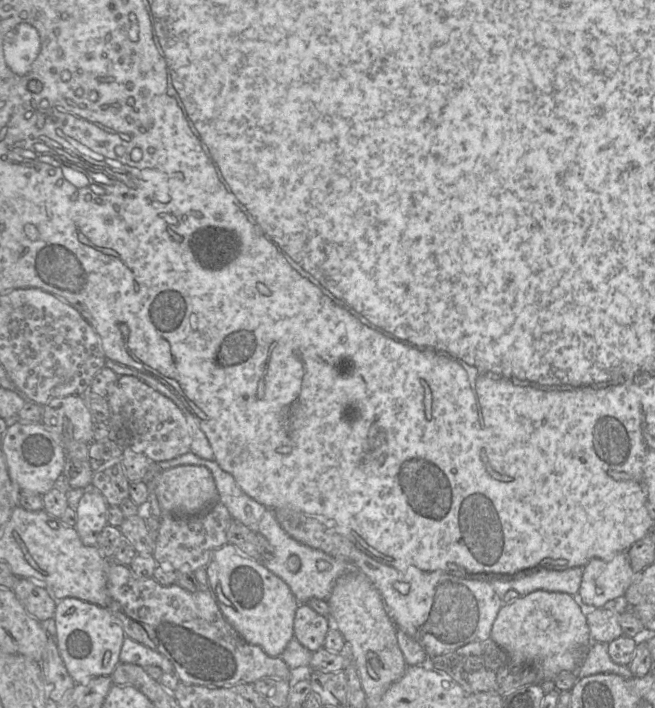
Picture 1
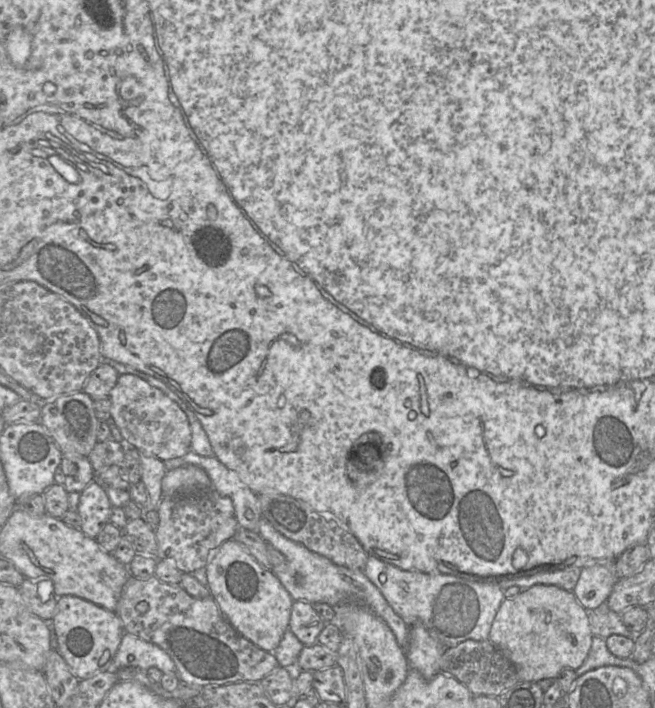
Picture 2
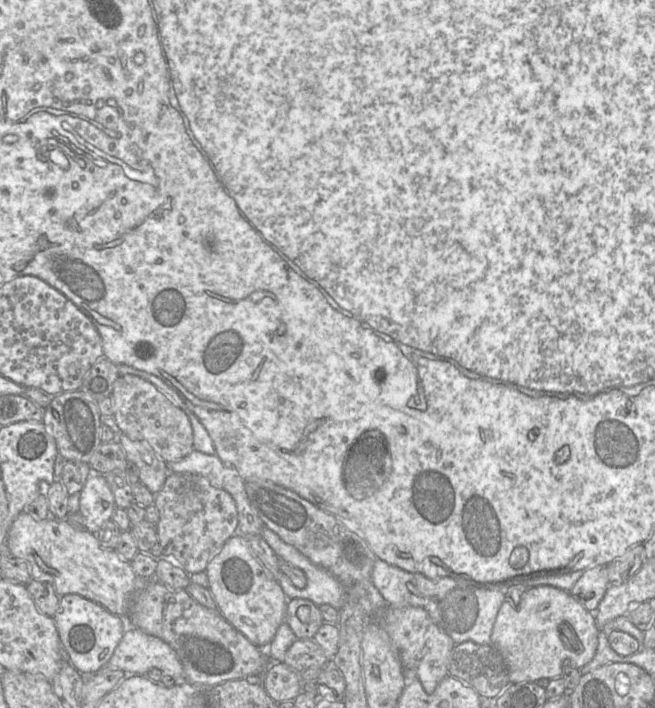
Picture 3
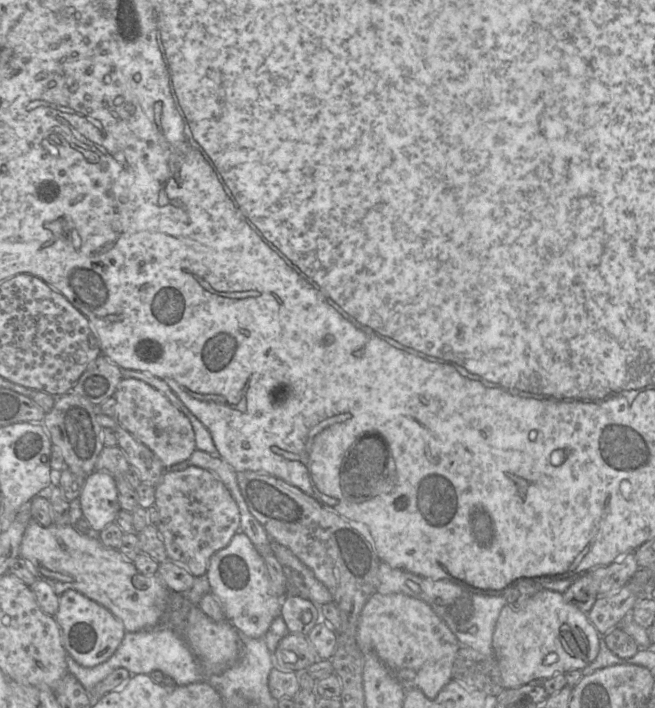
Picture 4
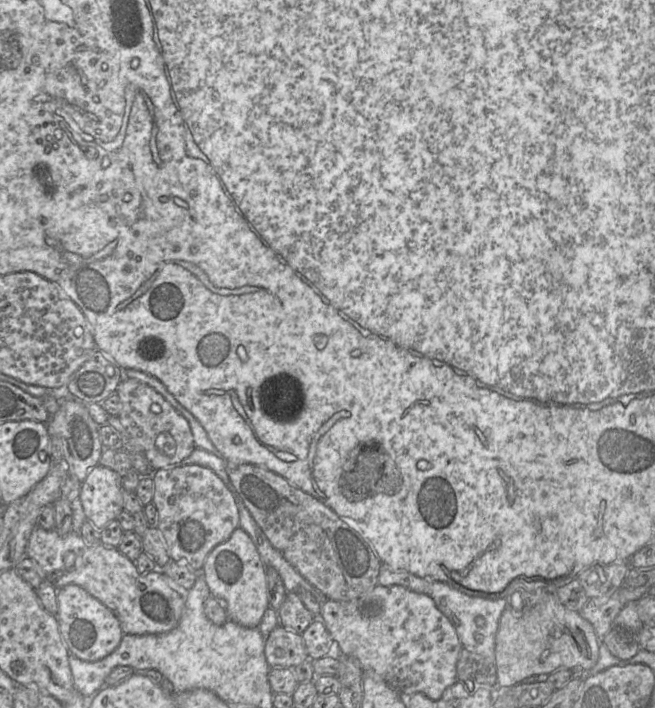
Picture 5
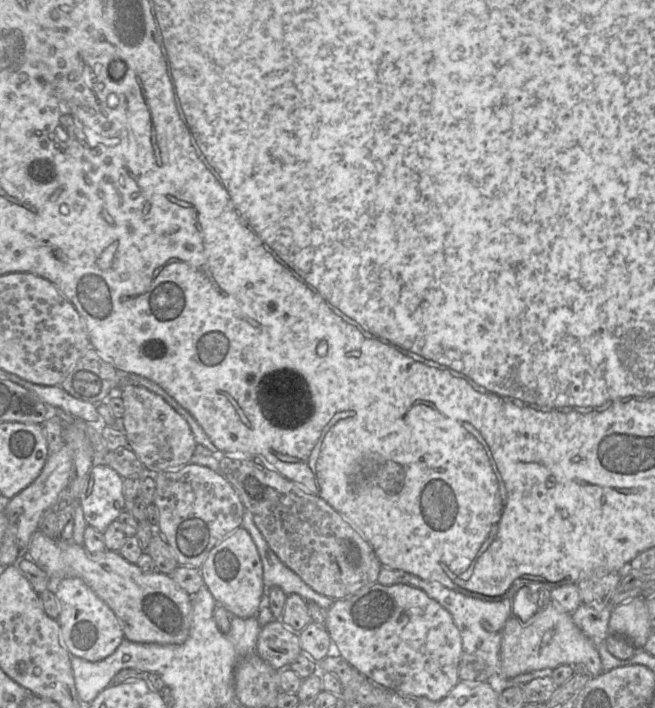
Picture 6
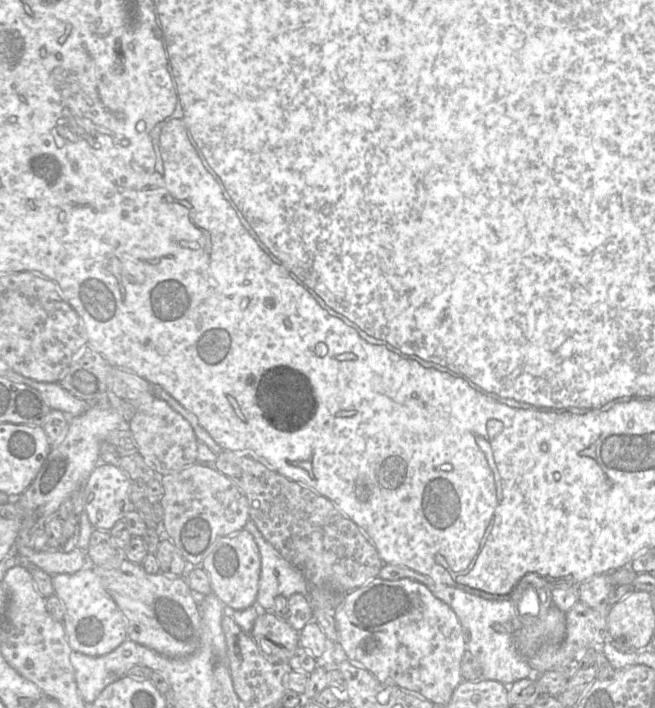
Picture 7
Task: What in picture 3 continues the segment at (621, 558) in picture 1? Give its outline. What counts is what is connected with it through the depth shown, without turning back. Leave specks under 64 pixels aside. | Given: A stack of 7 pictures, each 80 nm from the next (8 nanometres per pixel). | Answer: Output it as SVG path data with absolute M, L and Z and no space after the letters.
M588 568L577 580L569 594L586 610L594 613L609 587L607 568Z

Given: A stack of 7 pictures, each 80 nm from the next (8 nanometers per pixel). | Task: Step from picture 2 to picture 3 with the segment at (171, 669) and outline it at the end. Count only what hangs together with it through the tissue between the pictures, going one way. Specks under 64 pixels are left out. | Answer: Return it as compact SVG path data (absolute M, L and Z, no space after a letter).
M128 626L111 658L99 671L122 670L126 675L146 675L152 668L171 676L176 684L185 681L183 666L166 642Z

